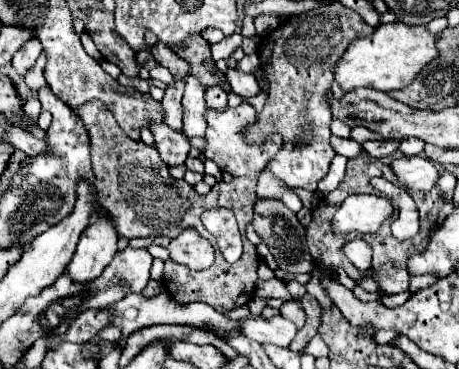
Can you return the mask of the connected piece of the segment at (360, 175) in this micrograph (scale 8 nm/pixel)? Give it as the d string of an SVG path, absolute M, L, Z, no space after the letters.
M360 155L354 159L348 159L348 167L346 167L346 177L344 181L330 191L332 193L332 207L340 207L342 201L346 199L346 195L352 193L368 193L370 179L378 177L378 175L394 175L392 167L382 163L380 159L370 159L370 155Z

